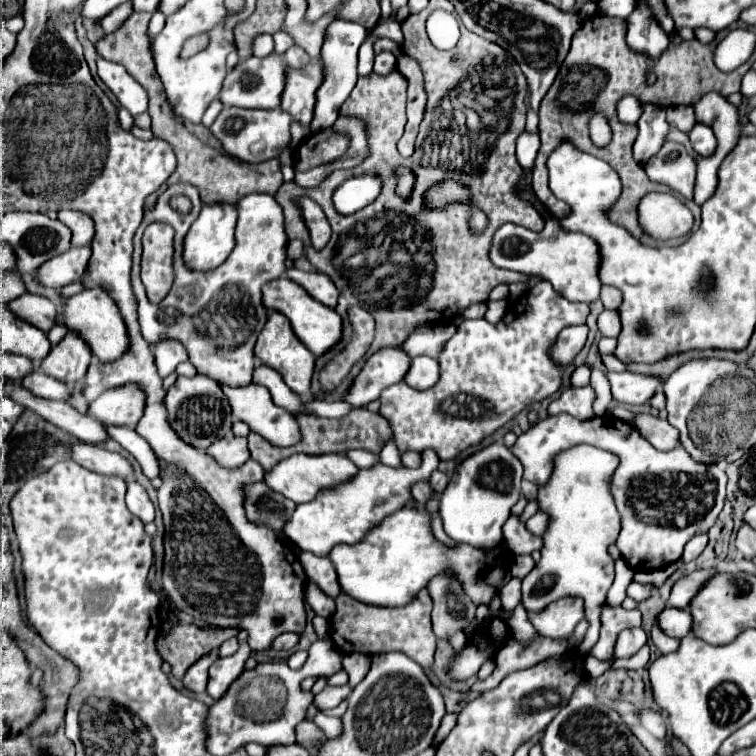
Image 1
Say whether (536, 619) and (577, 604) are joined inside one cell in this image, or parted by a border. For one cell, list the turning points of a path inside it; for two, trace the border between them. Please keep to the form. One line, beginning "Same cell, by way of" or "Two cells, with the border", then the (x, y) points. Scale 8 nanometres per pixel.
Same cell, by way of (556, 610)

